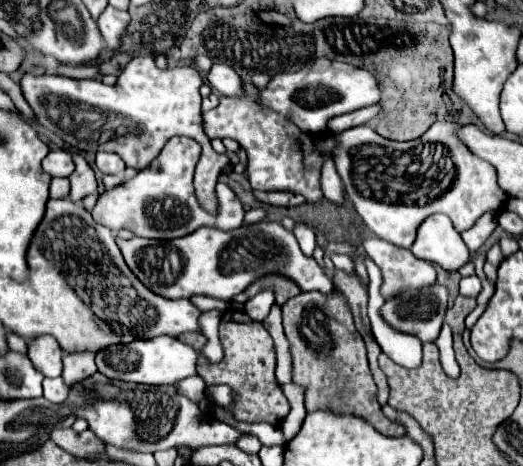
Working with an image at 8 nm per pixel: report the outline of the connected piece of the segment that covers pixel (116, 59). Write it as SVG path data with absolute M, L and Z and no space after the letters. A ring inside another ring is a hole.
M114 53L112 55L112 59L110 61L104 61L102 65L100 65L100 69L102 69L102 73L104 75L120 75L120 71L126 67L126 63L130 61L132 57L128 55L128 53Z

